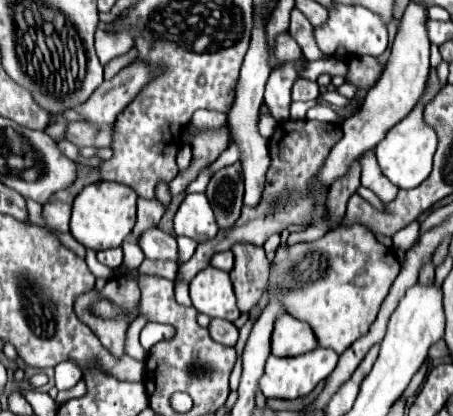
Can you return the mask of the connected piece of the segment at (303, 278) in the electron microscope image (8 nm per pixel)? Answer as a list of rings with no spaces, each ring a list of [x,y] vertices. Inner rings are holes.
[[[353,224],[337,226],[315,242],[291,244],[289,260],[281,264],[281,270],[277,268],[277,272],[273,272],[271,266],[269,284],[273,284],[273,278],[279,282],[281,276],[281,300],[285,300],[285,312],[307,322],[319,340],[319,346],[333,348],[337,354],[343,354],[355,340],[359,340],[359,336],[369,332],[381,302],[397,278],[397,272],[399,264],[395,252],[379,244],[369,228]],[[283,276],[285,284],[303,286],[287,290],[287,286],[283,286]]]

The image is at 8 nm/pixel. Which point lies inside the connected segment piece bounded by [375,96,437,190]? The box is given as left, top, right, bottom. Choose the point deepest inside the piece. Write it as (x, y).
(405, 155)

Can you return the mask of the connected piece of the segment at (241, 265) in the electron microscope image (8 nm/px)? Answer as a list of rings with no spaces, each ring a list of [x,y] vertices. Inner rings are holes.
[[[233,244],[231,252],[235,254],[235,266],[229,276],[235,288],[237,306],[241,312],[249,312],[267,288],[269,262],[265,250],[255,244]]]

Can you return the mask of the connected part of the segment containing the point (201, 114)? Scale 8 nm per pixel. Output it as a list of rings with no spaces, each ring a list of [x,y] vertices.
[[[197,110],[193,114],[191,124],[197,130],[205,130],[205,128],[219,128],[227,122],[227,116],[215,110]]]

